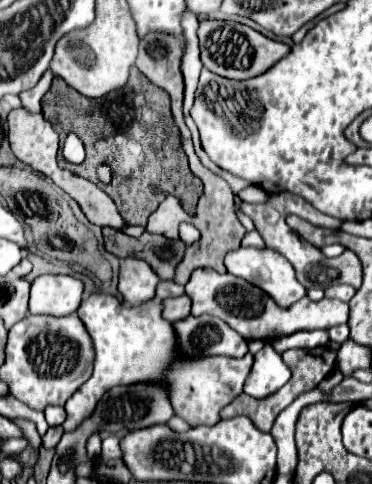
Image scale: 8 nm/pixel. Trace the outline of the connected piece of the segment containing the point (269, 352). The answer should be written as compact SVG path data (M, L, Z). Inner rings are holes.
M268 343L254 355L252 371L244 383L244 393L250 397L268 397L290 379L290 369Z

